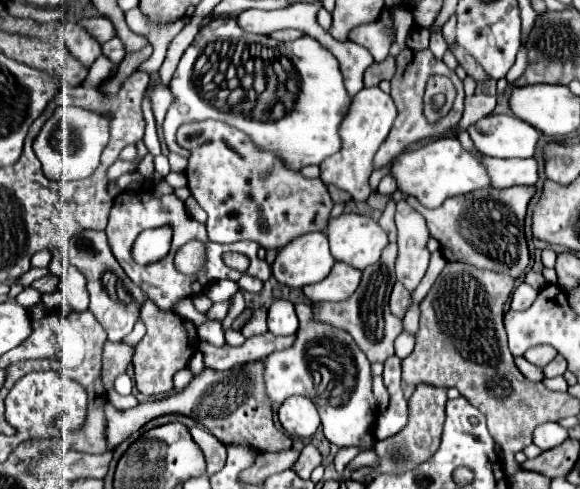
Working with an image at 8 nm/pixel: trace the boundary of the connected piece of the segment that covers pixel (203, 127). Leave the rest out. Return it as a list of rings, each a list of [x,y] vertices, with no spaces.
[[[220,121],[188,123],[182,125],[182,129],[178,129],[178,143],[192,153],[186,167],[188,189],[192,191],[192,197],[196,197],[200,207],[208,213],[206,227],[210,241],[236,243],[248,239],[260,243],[264,249],[278,251],[304,233],[326,229],[332,211],[332,199],[328,195],[326,185],[322,181],[310,181],[298,171],[286,169],[276,155],[258,151],[250,137],[240,133],[238,129],[230,129]]]

